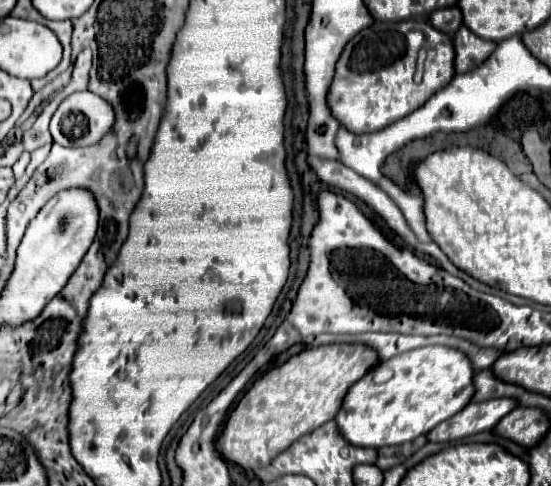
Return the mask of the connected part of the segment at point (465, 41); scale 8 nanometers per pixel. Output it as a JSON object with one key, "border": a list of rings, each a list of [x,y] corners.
{"border":[[[461,26],[455,36],[455,52],[457,52],[455,70],[457,70],[457,74],[469,72],[469,70],[477,68],[479,64],[483,64],[483,60],[487,60],[495,48],[497,48],[495,42],[483,40],[477,34],[469,32],[467,26]]]}

